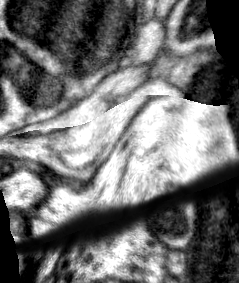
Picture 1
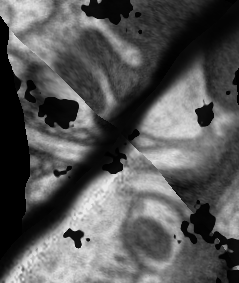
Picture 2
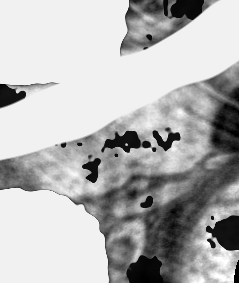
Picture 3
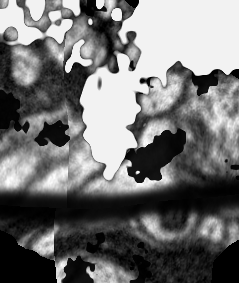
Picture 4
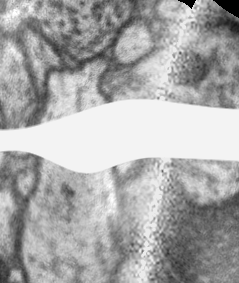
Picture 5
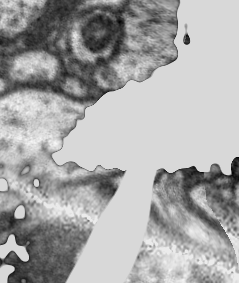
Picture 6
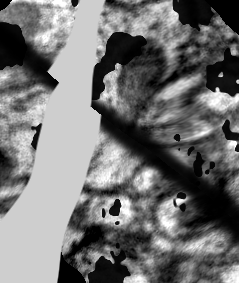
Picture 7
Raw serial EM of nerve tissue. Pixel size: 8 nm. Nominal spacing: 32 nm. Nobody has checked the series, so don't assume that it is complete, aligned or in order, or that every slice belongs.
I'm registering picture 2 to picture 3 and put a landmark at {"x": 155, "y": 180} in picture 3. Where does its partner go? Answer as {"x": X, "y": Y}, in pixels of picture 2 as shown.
{"x": 163, "y": 142}

